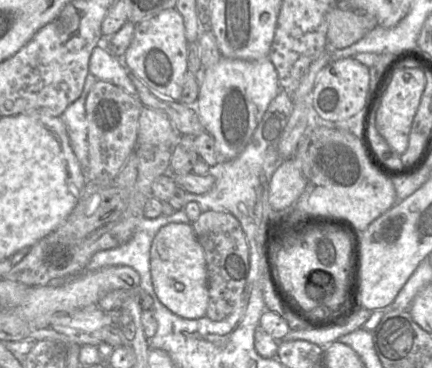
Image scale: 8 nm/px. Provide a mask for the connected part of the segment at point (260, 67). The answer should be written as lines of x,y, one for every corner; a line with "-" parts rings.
222,56
212,67
201,67
197,76
198,116
215,140
218,163
232,160
245,149
270,102
282,90
276,68
269,58
242,60

